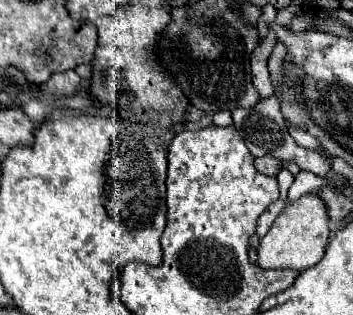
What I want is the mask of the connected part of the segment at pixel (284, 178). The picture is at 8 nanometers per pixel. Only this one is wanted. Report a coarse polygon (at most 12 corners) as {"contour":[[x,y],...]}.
{"contour":[[287,168],[277,172],[277,182],[281,196],[285,198],[285,192],[293,184],[293,174]]}

